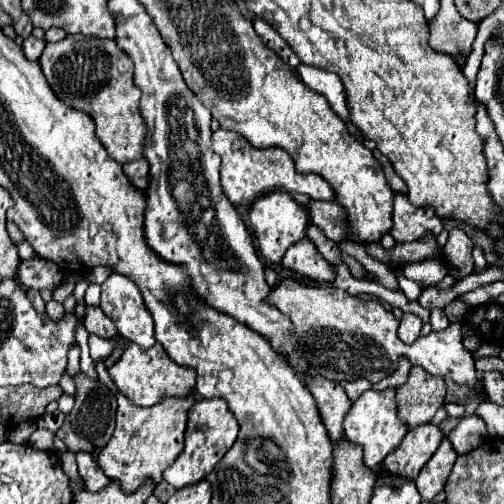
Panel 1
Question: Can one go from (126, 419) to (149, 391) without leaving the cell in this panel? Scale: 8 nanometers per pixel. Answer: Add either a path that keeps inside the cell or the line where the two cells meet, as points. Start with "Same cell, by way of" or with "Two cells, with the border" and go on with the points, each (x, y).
Two cells, with the border (117, 391), (125, 395), (131, 403), (146, 408), (153, 407), (153, 405), (168, 398), (188, 398), (189, 395), (195, 394)

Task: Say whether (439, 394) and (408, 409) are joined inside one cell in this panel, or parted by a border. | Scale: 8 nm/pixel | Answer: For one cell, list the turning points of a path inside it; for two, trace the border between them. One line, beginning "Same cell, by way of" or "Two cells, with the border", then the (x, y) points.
Same cell, by way of (430, 410)

